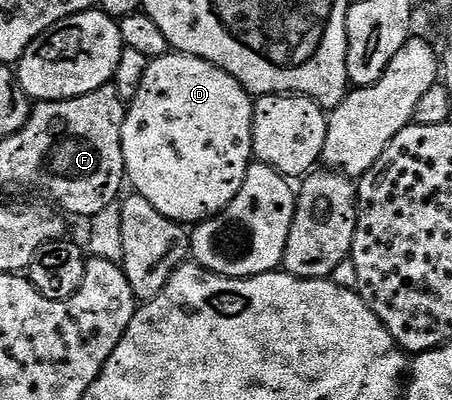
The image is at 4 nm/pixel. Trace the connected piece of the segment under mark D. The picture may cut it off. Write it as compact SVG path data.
M169 52L160 58L151 59L146 68L146 76L142 76L142 88L138 88L138 96L134 96L134 100L127 103L124 123L122 124L122 152L124 153L124 172L127 181L132 186L131 189L135 193L141 194L146 200L150 200L150 204L154 204L154 208L158 208L158 212L162 212L162 216L181 224L205 222L207 218L212 218L218 212L222 212L226 208L226 204L230 204L230 200L234 200L234 196L238 196L238 192L246 180L248 167L254 161L252 152L253 124L253 95L249 94L246 88L242 88L242 84L238 84L238 80L234 80L234 76L222 72L222 68L218 68L198 56L179 52Z

